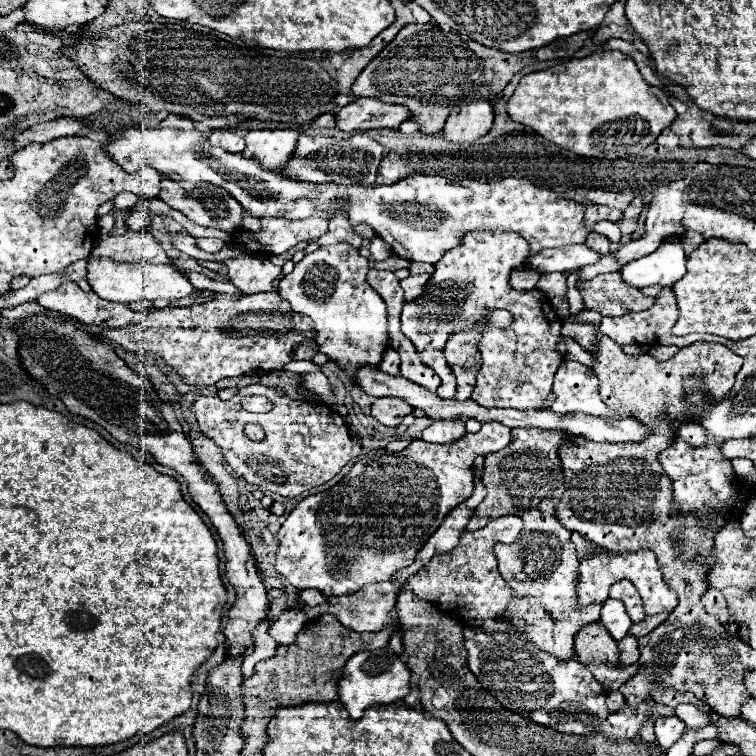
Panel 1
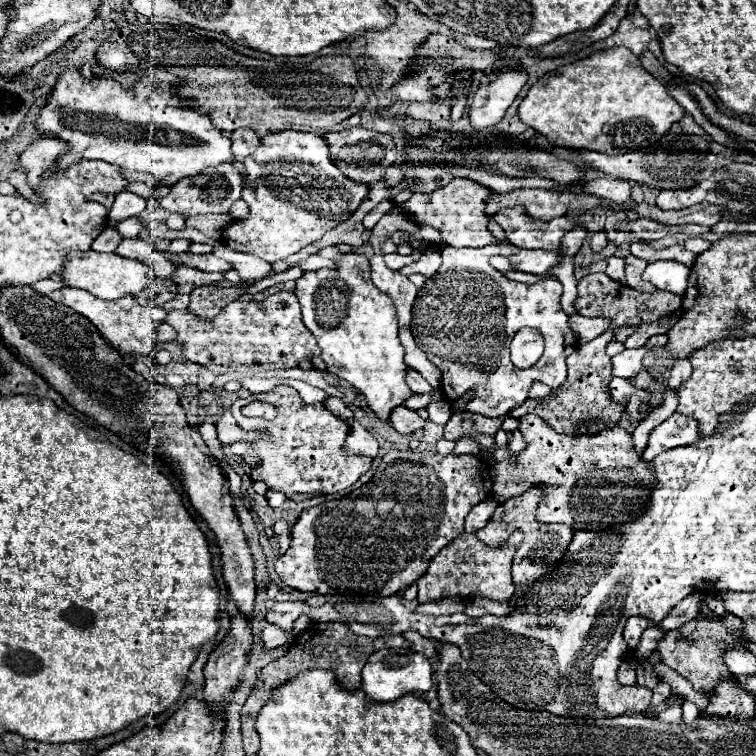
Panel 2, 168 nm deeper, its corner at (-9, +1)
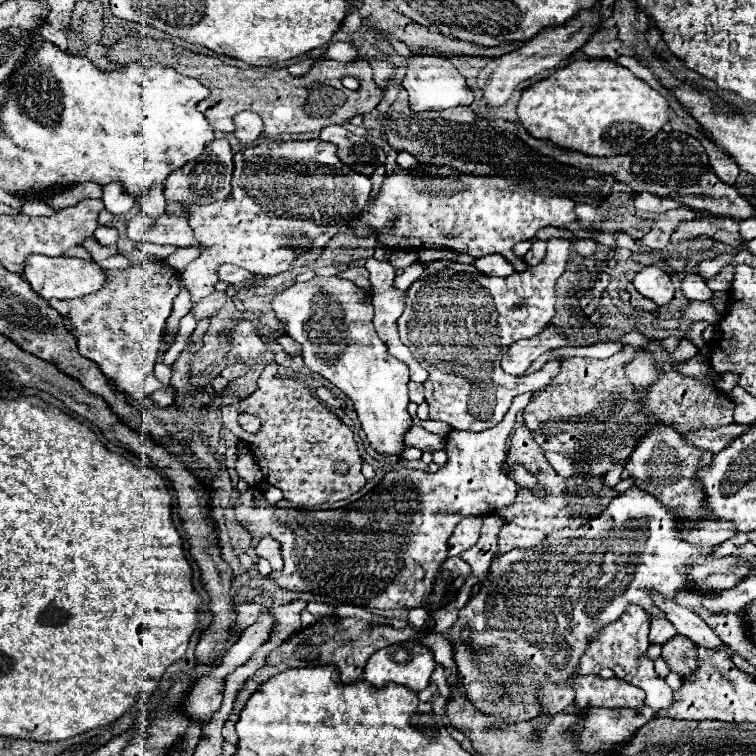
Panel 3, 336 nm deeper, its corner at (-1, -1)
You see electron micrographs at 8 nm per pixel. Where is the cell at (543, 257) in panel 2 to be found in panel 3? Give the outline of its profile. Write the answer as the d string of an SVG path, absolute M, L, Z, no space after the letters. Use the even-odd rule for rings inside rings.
M492 253L492 255L484 255L484 257L476 259L476 267L478 267L478 269L484 273L484 275L508 277L508 275L518 273L518 271L514 269L514 265L512 265L512 263L510 263L506 257L496 255L496 253Z

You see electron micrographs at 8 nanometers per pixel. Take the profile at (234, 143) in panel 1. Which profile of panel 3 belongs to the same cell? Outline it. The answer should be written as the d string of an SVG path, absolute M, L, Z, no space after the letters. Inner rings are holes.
M242 111L242 113L238 113L238 115L234 117L234 123L236 123L234 135L236 135L236 139L238 139L244 147L246 147L246 145L252 145L252 143L258 139L260 131L262 131L262 119L260 119L256 113L252 113L252 111Z

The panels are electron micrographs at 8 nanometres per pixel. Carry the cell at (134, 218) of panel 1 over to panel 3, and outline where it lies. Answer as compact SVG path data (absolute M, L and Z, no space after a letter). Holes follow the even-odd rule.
M98 227L96 229L96 233L94 233L94 237L102 243L102 245L116 245L116 241L118 241L118 231L114 229L114 227Z

